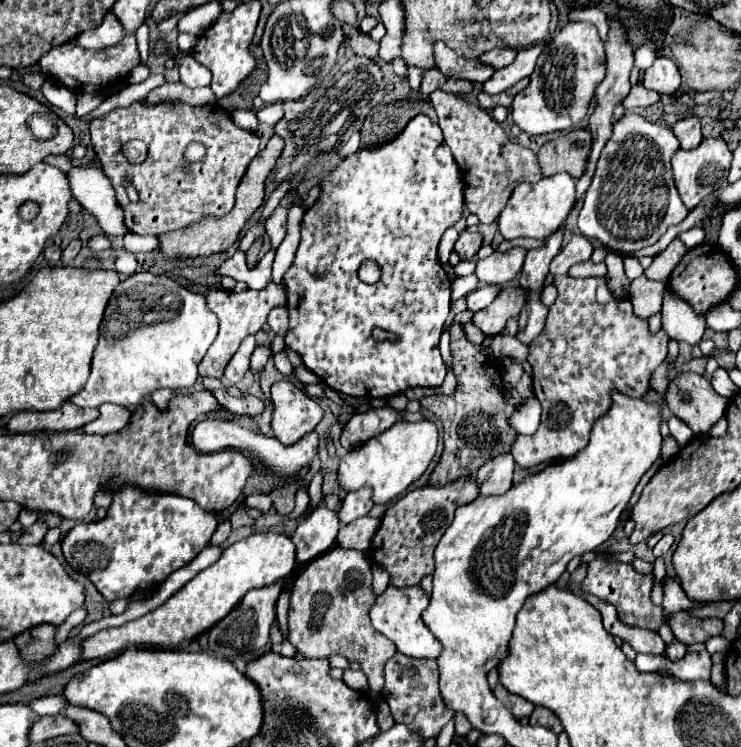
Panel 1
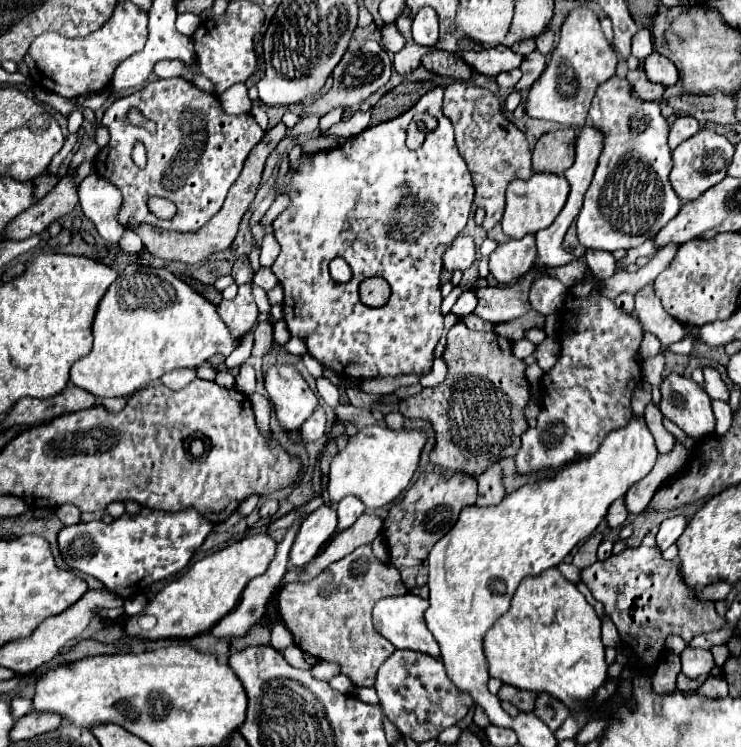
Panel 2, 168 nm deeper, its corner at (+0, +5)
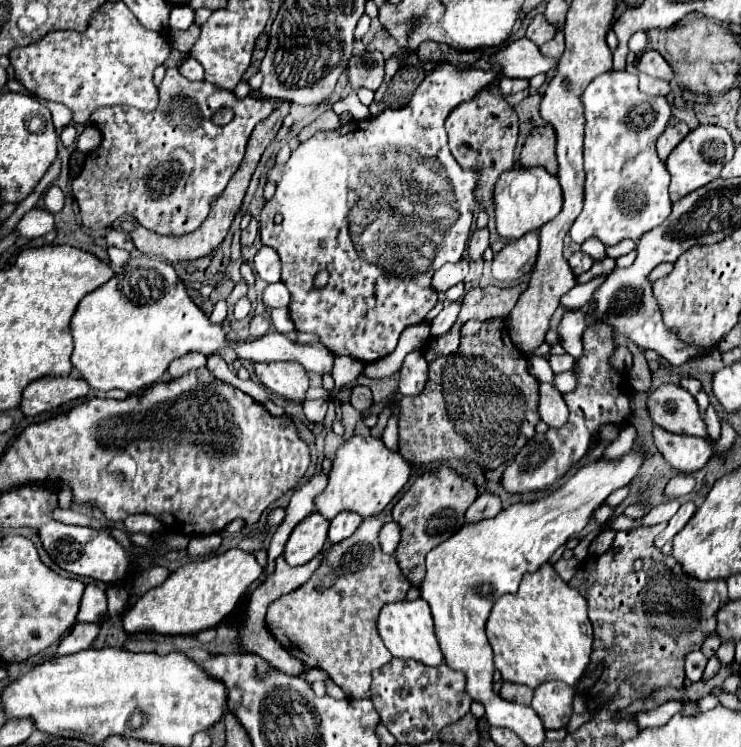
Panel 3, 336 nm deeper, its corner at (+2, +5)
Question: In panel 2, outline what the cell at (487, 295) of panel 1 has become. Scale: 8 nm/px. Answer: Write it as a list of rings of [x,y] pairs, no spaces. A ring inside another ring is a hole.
[[[467,289],[459,299],[457,299],[457,303],[453,305],[453,309],[451,309],[451,313],[455,313],[457,317],[463,317],[463,315],[469,315],[475,307],[477,307],[477,295],[475,295],[475,291],[471,291],[471,289]]]

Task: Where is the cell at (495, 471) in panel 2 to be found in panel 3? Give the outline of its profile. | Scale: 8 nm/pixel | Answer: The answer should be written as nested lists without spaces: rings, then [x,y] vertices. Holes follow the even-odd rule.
[[[481,493],[475,503],[467,509],[467,523],[479,523],[483,519],[491,519],[501,511],[501,499],[493,493]]]

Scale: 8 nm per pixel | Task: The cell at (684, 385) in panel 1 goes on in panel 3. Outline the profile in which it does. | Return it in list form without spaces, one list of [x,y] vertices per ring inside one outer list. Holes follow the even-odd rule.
[[[661,385],[655,389],[647,399],[647,409],[653,423],[669,433],[707,435],[695,397],[679,385]]]

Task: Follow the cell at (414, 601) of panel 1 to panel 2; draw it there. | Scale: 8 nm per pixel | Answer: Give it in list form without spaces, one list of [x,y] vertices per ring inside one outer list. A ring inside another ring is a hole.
[[[405,593],[401,597],[385,597],[385,599],[377,601],[373,607],[373,625],[397,649],[413,649],[413,651],[421,651],[421,653],[439,657],[439,645],[435,643],[435,637],[427,631],[427,625],[423,619],[423,611],[427,607],[429,607],[429,601],[419,595],[413,595],[413,593]]]

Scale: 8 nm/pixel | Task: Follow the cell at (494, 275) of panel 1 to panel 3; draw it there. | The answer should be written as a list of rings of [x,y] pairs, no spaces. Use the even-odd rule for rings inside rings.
[[[527,233],[517,241],[507,243],[493,259],[493,277],[503,283],[511,283],[527,275],[539,253],[539,233]]]

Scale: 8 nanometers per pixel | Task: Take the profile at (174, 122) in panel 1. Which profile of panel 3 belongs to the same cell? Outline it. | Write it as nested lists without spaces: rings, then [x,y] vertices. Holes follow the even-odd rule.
[[[177,67],[167,69],[159,85],[159,105],[153,113],[145,113],[141,109],[127,105],[97,109],[91,115],[91,123],[99,129],[101,143],[87,155],[81,173],[71,183],[73,197],[77,199],[81,209],[83,225],[97,231],[111,227],[125,215],[131,215],[137,219],[139,225],[159,235],[179,237],[195,231],[205,221],[211,201],[217,195],[221,195],[221,191],[227,187],[229,179],[241,165],[251,131],[271,111],[273,103],[267,97],[247,95],[239,99],[235,97],[233,91],[213,87],[211,83],[205,81],[185,79]],[[221,107],[231,107],[235,111],[233,121],[227,125],[215,125],[211,121],[211,115]]]

